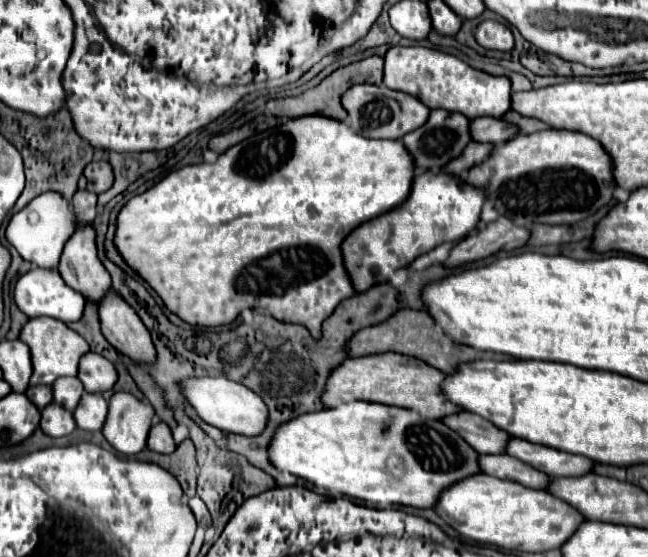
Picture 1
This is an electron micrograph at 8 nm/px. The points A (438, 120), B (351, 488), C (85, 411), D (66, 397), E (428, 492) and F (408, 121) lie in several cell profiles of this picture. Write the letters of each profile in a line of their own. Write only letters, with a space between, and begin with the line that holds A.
A
B E
C
D
F

